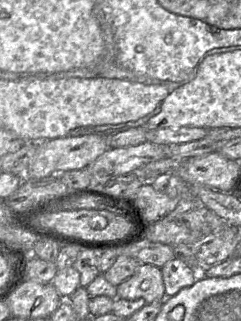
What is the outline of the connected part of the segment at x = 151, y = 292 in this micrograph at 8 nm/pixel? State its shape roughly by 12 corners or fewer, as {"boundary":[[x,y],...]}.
{"boundary":[[140,264],[117,286],[117,297],[166,298],[161,268]]}

